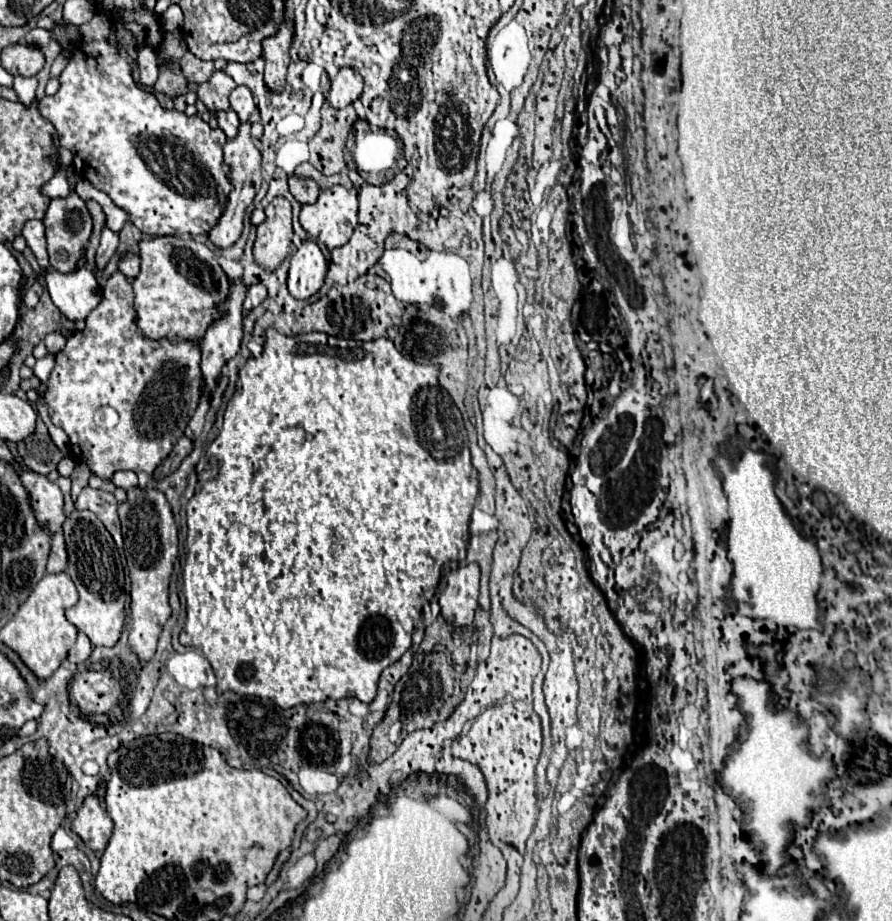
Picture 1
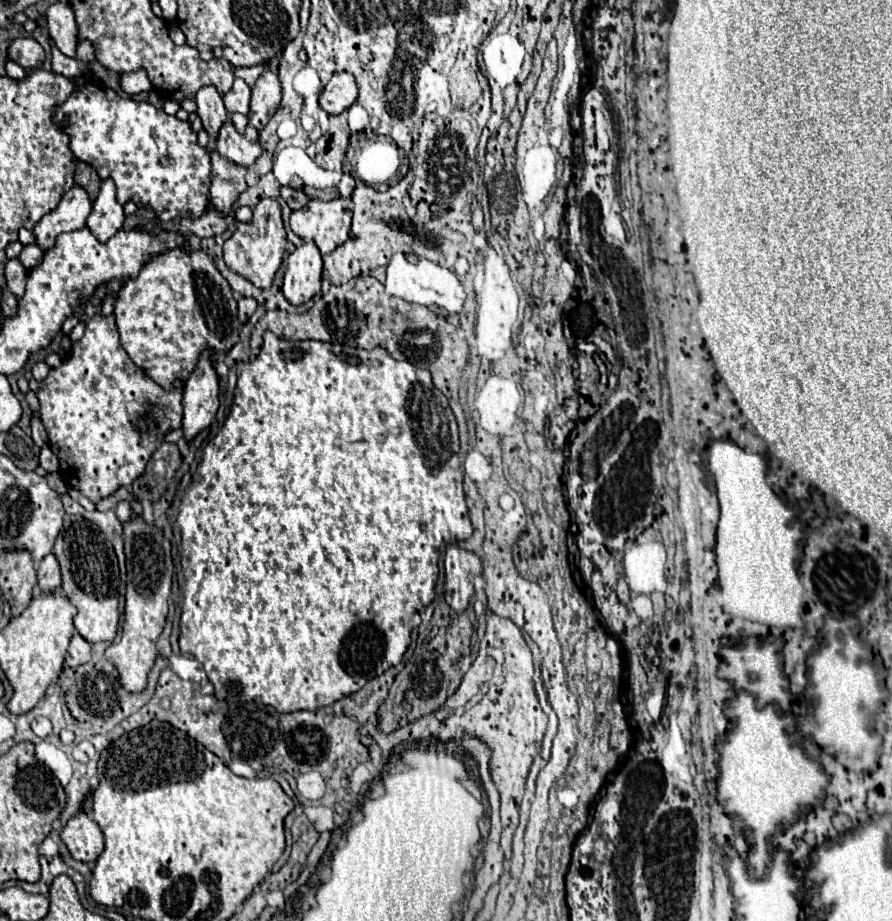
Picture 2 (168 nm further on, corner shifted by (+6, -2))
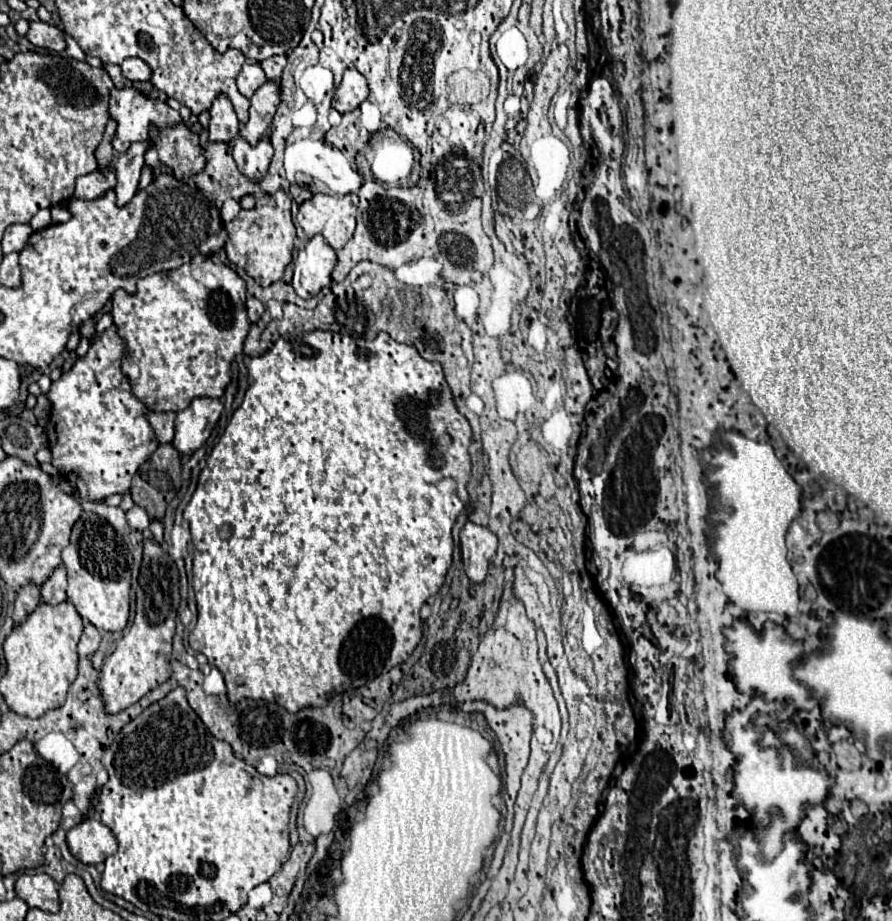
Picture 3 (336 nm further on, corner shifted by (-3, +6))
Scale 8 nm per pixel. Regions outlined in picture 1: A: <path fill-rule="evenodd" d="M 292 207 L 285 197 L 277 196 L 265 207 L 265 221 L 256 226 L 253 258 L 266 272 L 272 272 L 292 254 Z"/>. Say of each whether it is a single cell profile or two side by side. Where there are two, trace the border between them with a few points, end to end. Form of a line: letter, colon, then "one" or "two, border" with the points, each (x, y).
A: one

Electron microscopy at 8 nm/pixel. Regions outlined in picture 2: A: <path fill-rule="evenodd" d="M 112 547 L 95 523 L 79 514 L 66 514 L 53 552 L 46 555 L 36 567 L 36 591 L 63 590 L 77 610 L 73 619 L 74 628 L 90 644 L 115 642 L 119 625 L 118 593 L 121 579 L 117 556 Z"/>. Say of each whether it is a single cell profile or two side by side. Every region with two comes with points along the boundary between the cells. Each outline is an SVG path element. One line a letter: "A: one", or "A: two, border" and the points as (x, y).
A: two, border (53, 551), (59, 565), (61, 588)

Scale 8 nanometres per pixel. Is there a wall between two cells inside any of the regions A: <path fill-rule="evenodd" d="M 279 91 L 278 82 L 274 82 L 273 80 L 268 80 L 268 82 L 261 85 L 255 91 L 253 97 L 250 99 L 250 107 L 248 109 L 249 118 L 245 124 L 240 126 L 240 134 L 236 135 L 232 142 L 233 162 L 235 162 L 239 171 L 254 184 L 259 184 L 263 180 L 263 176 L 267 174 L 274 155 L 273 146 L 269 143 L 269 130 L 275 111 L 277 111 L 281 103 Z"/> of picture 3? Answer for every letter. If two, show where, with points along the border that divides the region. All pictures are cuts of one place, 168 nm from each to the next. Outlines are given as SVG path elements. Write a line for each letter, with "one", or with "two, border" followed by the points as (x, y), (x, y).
A: two, border (240, 134), (252, 146), (255, 146), (264, 137), (268, 137)

